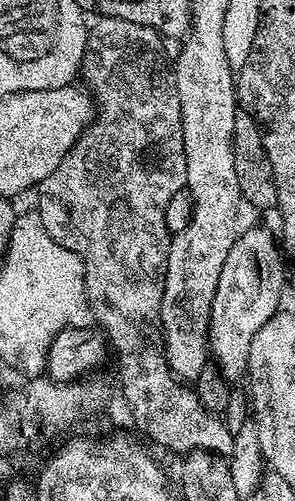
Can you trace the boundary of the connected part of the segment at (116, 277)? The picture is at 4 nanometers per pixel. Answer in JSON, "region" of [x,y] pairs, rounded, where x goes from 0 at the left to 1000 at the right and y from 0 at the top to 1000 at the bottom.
{"region":[[[342,32],[325,42],[302,52],[271,146],[315,190],[322,234],[200,331],[122,373],[119,425],[146,439],[146,455],[159,455],[214,495],[268,509],[288,529],[288,581],[315,619],[315,641],[349,661],[380,701],[386,695],[397,703],[397,731],[410,737],[403,784],[444,806],[451,850],[478,856],[508,884],[536,882],[553,896],[590,898],[603,910],[651,898],[712,898],[719,906],[773,910],[790,892],[790,864],[739,828],[681,812],[664,776],[603,760],[559,717],[542,603],[556,591],[580,477],[559,433],[580,391],[631,377],[634,351],[597,160],[546,118],[553,78],[529,60],[400,36]]]}

